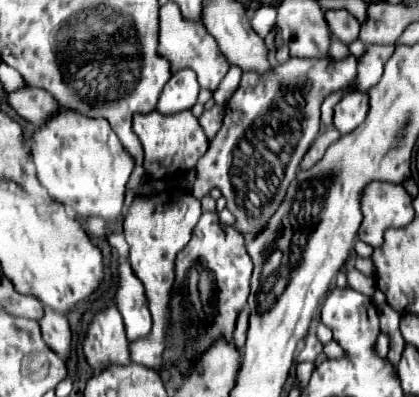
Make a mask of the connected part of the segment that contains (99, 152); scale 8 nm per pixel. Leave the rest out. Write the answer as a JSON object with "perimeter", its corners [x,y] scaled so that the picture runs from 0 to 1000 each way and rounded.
{"perimeter":[[[150,272],[107,322],[84,332],[74,393],[98,469],[131,509],[174,524],[189,554],[232,544],[251,559],[274,559],[289,544],[322,403],[294,373],[251,297],[203,297],[184,277]]]}

